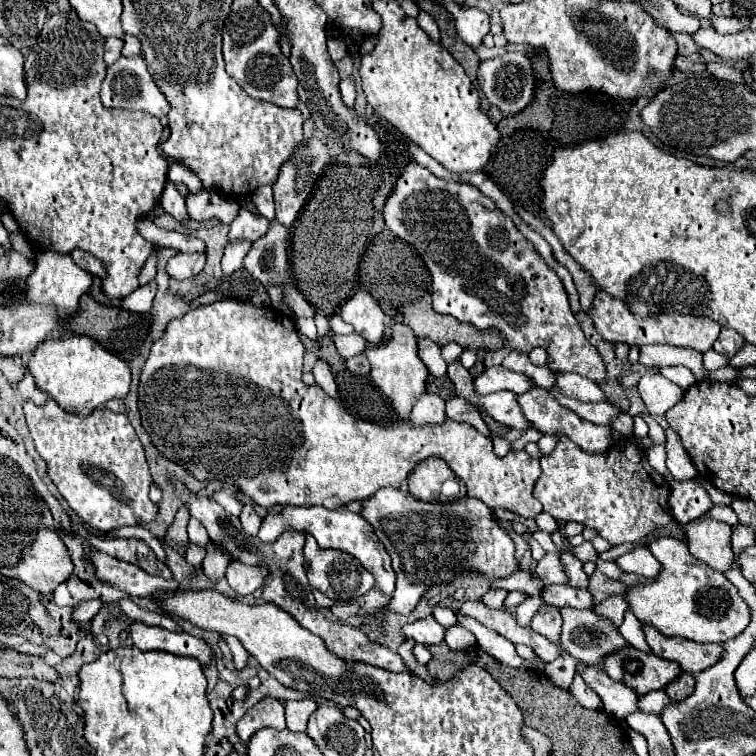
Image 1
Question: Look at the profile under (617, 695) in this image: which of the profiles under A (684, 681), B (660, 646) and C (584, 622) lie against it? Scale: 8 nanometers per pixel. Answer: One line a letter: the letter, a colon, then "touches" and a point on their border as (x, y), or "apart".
A: apart
B: apart
C: touches (589, 663)

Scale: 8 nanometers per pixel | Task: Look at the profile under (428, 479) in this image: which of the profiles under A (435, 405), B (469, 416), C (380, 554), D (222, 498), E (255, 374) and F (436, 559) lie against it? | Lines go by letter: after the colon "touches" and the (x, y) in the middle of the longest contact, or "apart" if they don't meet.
A: apart
B: apart
C: apart
D: apart
E: touches (431, 457)
F: touches (420, 498)

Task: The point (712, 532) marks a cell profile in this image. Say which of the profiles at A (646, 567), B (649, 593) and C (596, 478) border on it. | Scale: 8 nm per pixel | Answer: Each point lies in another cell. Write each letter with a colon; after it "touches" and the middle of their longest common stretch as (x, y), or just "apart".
A: apart
B: touches (700, 560)
C: touches (686, 535)

